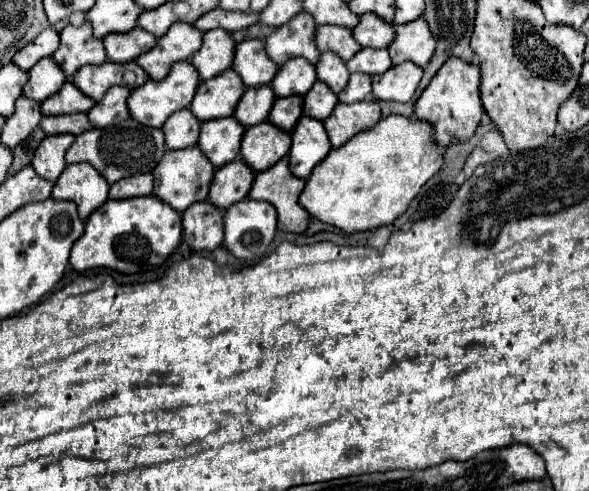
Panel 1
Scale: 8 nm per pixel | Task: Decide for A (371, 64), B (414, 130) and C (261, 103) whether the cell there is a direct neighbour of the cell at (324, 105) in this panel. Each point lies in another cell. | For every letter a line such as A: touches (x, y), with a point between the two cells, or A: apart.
A: apart
B: apart
C: apart

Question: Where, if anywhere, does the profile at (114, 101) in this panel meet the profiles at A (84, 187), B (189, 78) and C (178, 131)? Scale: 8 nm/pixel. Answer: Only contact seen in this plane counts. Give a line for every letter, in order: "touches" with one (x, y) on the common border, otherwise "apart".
A: apart
B: touches (126, 105)
C: apart

